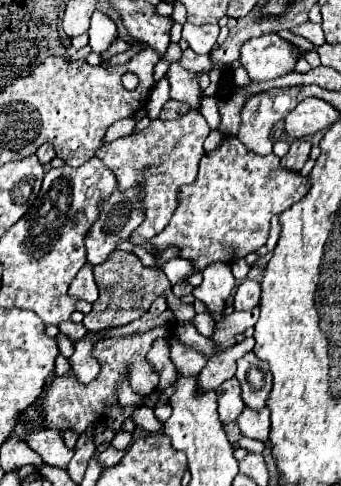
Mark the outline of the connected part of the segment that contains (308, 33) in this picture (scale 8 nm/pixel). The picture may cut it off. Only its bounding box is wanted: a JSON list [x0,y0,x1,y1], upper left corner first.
[291,22,325,46]

